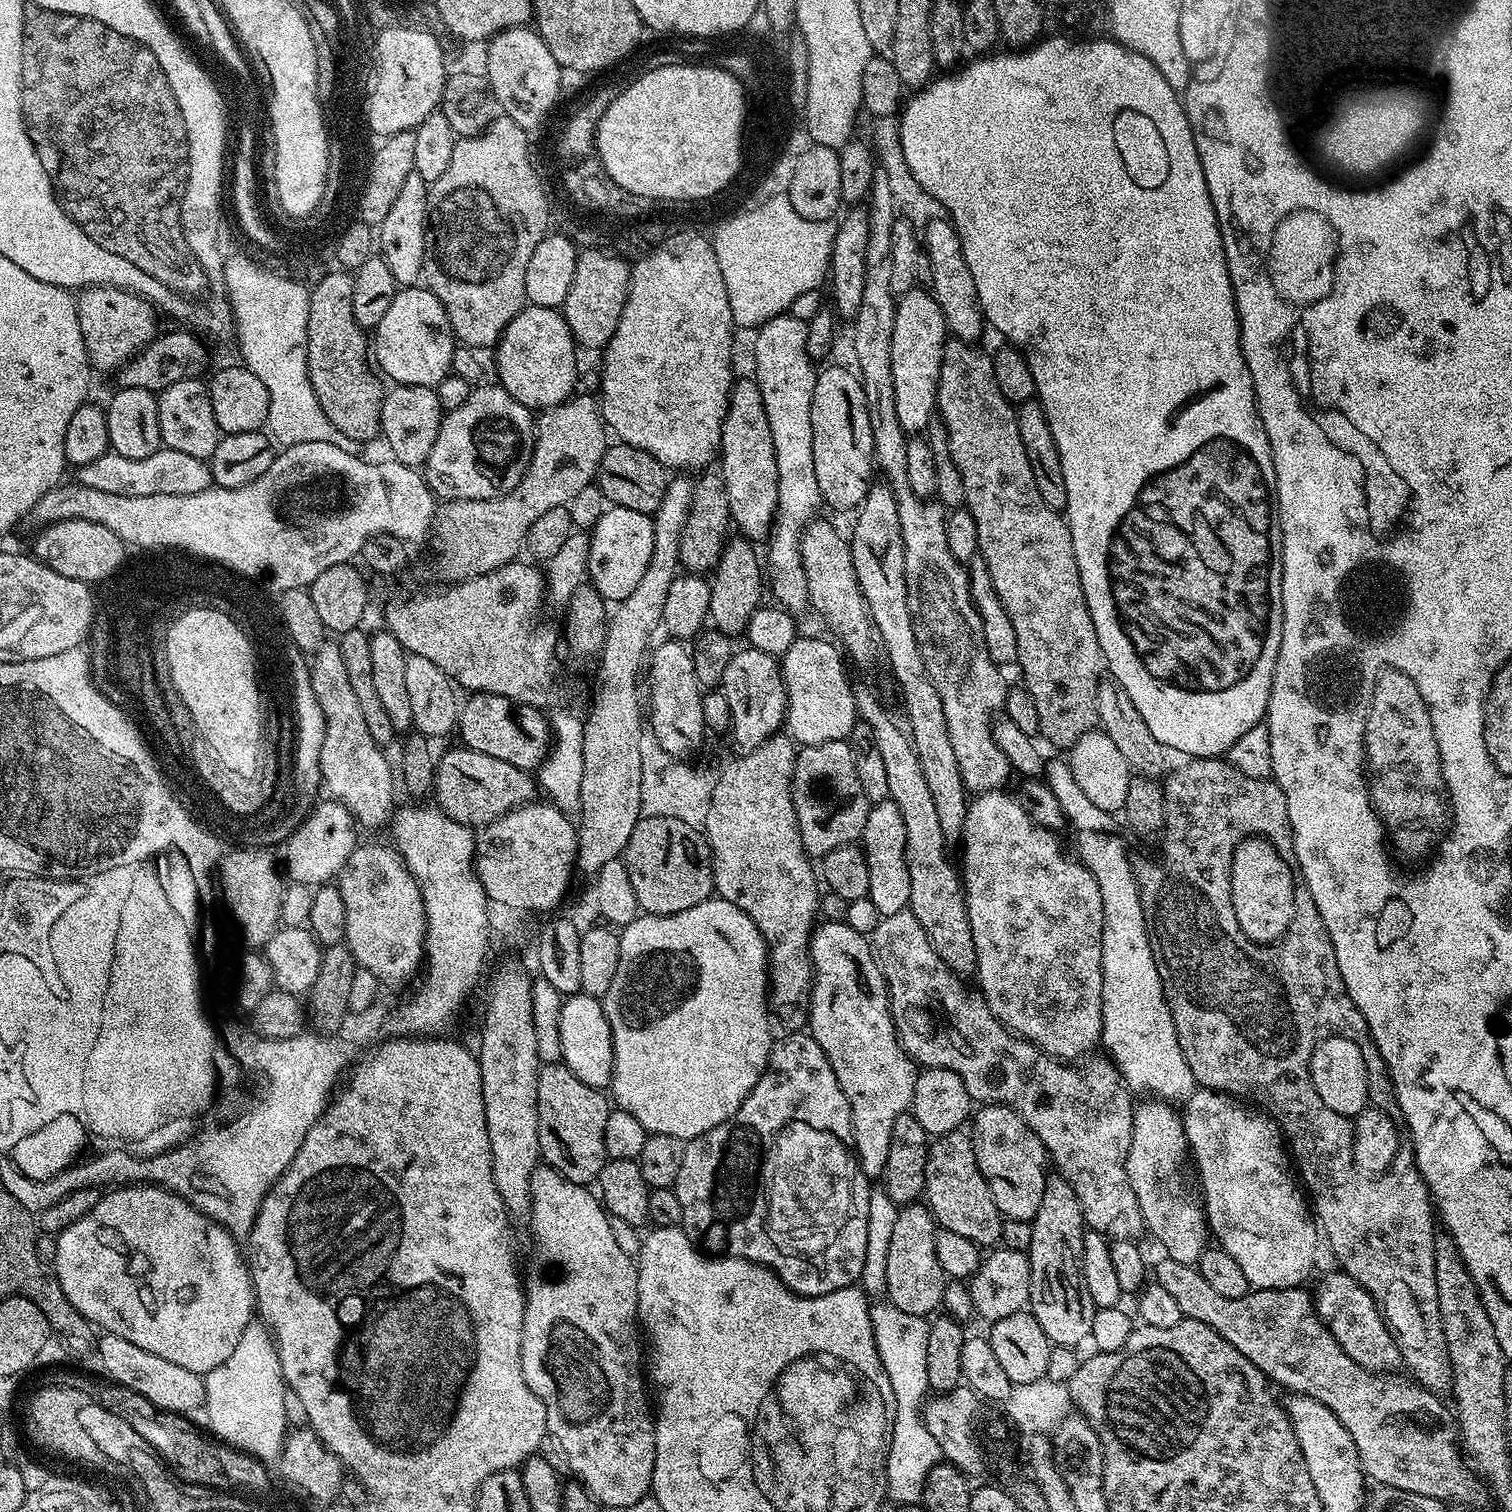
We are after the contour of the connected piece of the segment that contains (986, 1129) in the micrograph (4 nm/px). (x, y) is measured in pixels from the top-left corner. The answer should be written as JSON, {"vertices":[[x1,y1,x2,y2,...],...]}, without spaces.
{"vertices":[[986,1104,979,1110,981,1112,975,1113,976,1121,974,1116,970,1129,978,1170,982,1170,990,1186,990,1194,994,1194,994,1202,1001,1217,1030,1222,1038,1214,1038,1206,1042,1206,1042,1190,1046,1190,1046,1182,1049,1178,1049,1173,1044,1172,1044,1160,1046,1164,1044,1143,1038,1138,1038,1134,1034,1134,1034,1130,1030,1130,1030,1126,1026,1126,1024,1119,1013,1108,1008,1108,1005,1104]]}

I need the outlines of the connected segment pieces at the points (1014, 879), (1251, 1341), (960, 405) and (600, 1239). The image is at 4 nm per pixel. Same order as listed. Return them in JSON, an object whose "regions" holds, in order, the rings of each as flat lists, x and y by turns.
{"regions":[[[1007,791,982,792,971,797,968,809,964,815,964,870,962,866,962,889,964,891,964,905,968,907,968,921,974,938,976,951,975,979,980,980,979,991,988,1003,996,1019,1010,1032,1028,1040,1031,1044,1041,1048,1048,1056,1055,1056,1065,1062,1076,1062,1087,1057,1092,1048,1101,1043,1102,1030,1102,926,1104,925,1104,911,1102,910,1102,890,1098,890,1098,882,1090,870,1080,863,1079,859,1064,853,1060,845,1060,836,1055,832,1038,826,1032,821,1029,809,1024,808,1016,800,1015,795]],[[1161,1258,1154,1264,1154,1280,1162,1286,1162,1290,1167,1290,1178,1301,1178,1310,1182,1310,1185,1318,1213,1328,1273,1385,1281,1384,1288,1388,1289,1393,1301,1392,1304,1396,1321,1400,1336,1415,1338,1422,1346,1426,1350,1438,1354,1438,1360,1467,1369,1481,1376,1480,1372,1482,1406,1490,1410,1494,1422,1494,1435,1500,1457,1500,1472,1508,1482,1507,1487,1500,1489,1503,1490,1492,1485,1481,1473,1471,1461,1449,1452,1445,1458,1440,1458,1421,1449,1409,1448,1412,1444,1409,1444,1404,1440,1401,1443,1399,1403,1375,1377,1374,1358,1366,1358,1362,1354,1362,1354,1358,1350,1358,1350,1354,1346,1354,1346,1350,1342,1350,1342,1346,1334,1342,1334,1334,1330,1334,1330,1330,1326,1330,1326,1326,1320,1321,1313,1297,1309,1293,1307,1296,1303,1287,1258,1288,1249,1290,1242,1298,1222,1298,1222,1294,1217,1294,1206,1283,1206,1278,1202,1278,1199,1267,1167,1258]],[[955,338,945,343,936,391,938,416,946,426,950,458,954,458,954,466,962,474,962,486,966,486,964,503,968,512,974,514,974,526,978,526,978,554,986,562,994,590,1014,626,1018,646,1016,664,1024,675,1022,687,1034,698,1034,706,1038,706,1039,735,1068,750,1100,722,1098,688,1102,679,1102,653,1098,634,1086,606,1067,519,1046,506,1042,494,1038,494,1030,458,1026,458,1022,434,1018,434,1017,409,998,390,992,356,976,347,980,346]],[[537,1166,530,1178,530,1221,532,1220,532,1240,536,1243,536,1252,545,1264,545,1276,527,1277,524,1289,524,1317,522,1318,522,1346,520,1347,520,1361,522,1362,522,1376,526,1378,526,1386,546,1406,546,1422,548,1436,556,1439,558,1447,564,1451,570,1467,576,1471,575,1479,583,1484,584,1489,592,1495,597,1504,608,1510,615,1510,618,1506,634,1506,634,1502,649,1495,654,1474,654,1454,656,1453,656,1425,654,1412,650,1407,650,1396,644,1393,646,1388,646,1368,640,1365,640,1348,642,1352,642,1336,638,1331,638,1274,637,1261,628,1257,626,1249,620,1245,616,1237,613,1221,604,1210,603,1203,591,1187,575,1184,567,1180,561,1172,556,1172,547,1166]]]}

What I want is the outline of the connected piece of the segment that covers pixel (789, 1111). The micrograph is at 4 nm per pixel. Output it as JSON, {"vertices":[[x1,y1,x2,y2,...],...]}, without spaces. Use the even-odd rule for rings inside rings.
{"vertices":[[807,1031,788,1032,784,1037,777,1039,772,1046,772,1052,768,1055,768,1065,762,1074,762,1078,754,1086,754,1090,746,1098,746,1102,742,1102,739,1108,729,1120,722,1122,718,1126,714,1126,714,1130,706,1130,706,1134,696,1136,693,1140,687,1141,684,1145,684,1153,682,1154,682,1170,678,1170,678,1178,675,1182,675,1190,678,1194,678,1202,682,1202,682,1227,684,1232,691,1238,693,1244,705,1253,711,1254,713,1257,737,1256,743,1260,753,1260,756,1264,762,1264,766,1268,772,1269,780,1280,792,1292,797,1292,799,1296,821,1296,822,1294,830,1294,837,1292,843,1288,853,1287,859,1281,862,1274,862,1262,866,1262,866,1222,868,1221,868,1211,870,1210,870,1202,868,1201,868,1193,870,1191,869,1177,864,1175,860,1168,860,1162,856,1158,854,1145,852,1142,852,1115,850,1114,850,1106,846,1102,846,1094,842,1094,842,1086,838,1086,838,1078,834,1078,834,1070,830,1066,830,1062,826,1058,826,1054,822,1050,822,1046,818,1046,818,1042]]}

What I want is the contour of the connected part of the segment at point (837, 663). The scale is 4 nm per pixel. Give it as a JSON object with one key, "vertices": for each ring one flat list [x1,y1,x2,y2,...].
{"vertices":[[801,635,782,658,784,685,788,691,786,732,800,746,847,740,858,723,853,681,848,680,844,670,846,662,841,649,831,639,828,640]]}

